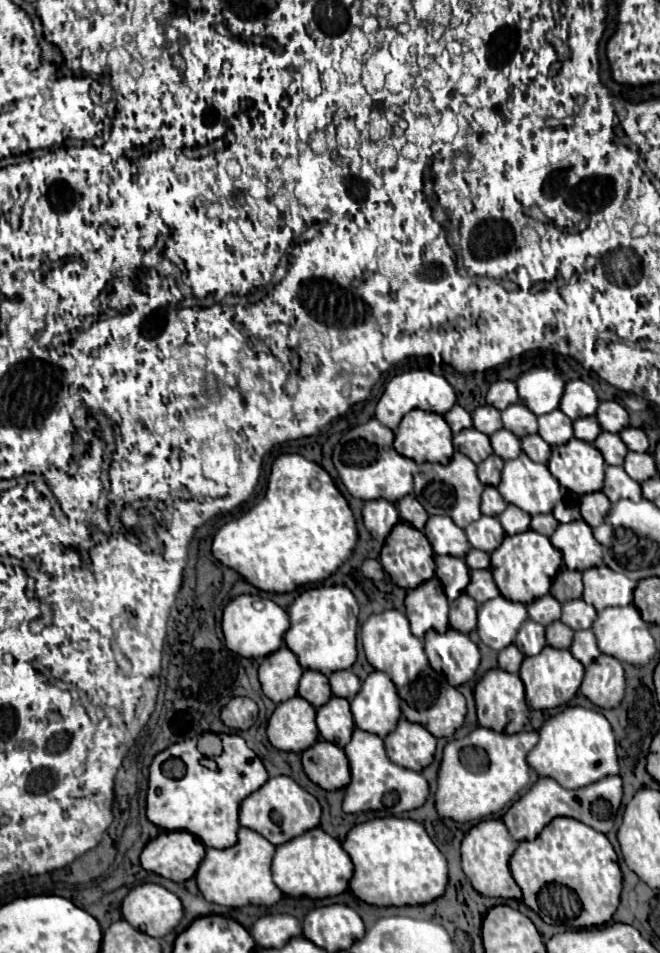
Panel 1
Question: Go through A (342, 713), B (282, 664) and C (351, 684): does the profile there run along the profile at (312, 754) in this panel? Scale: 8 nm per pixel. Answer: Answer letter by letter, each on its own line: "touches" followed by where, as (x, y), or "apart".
A: touches (332, 742)
B: apart
C: apart

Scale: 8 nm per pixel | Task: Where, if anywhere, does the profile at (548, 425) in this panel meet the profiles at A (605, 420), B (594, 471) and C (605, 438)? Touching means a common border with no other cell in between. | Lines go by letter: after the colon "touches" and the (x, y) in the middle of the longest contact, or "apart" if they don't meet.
A: apart
B: touches (563, 443)
C: apart

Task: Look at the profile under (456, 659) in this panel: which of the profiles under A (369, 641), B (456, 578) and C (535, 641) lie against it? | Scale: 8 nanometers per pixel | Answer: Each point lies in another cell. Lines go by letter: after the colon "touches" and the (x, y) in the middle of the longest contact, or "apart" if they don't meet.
A: touches (425, 652)
B: apart
C: apart

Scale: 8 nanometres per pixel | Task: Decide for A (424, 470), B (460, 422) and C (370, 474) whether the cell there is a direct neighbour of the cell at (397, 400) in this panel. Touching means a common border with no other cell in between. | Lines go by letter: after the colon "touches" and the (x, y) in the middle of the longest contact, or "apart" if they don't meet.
A: apart
B: touches (449, 409)
C: touches (384, 424)

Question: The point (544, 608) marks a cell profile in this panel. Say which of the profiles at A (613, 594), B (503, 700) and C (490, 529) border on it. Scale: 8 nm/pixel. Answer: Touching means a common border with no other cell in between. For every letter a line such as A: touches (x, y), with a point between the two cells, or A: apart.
A: apart
B: apart
C: apart

